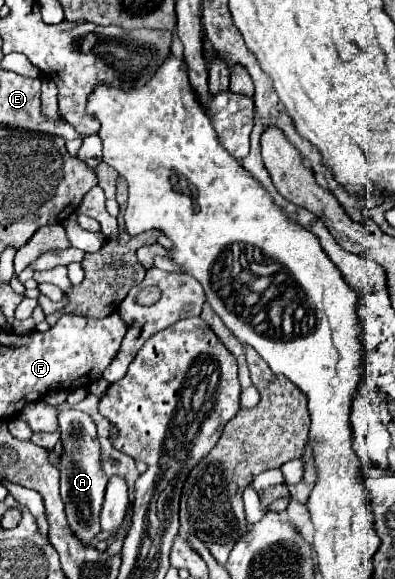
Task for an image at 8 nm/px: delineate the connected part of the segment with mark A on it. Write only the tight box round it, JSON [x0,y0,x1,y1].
[59,408,107,542]

